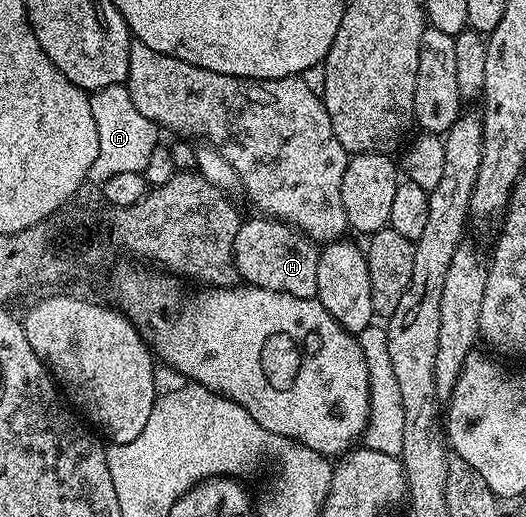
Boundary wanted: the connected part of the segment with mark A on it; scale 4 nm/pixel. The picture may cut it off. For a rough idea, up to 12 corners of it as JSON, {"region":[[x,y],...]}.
{"region":[[126,83],[90,93],[97,158],[88,181],[142,172],[160,129]]}

